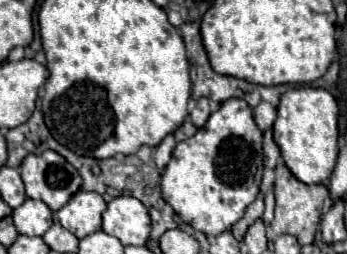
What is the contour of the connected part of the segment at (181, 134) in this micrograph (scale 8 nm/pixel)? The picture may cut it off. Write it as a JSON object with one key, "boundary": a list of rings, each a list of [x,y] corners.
{"boundary":[[[186,118],[186,122],[174,132],[174,138],[176,138],[176,142],[180,142],[180,140],[186,140],[186,138],[190,138],[194,134],[196,134],[196,126]]]}

